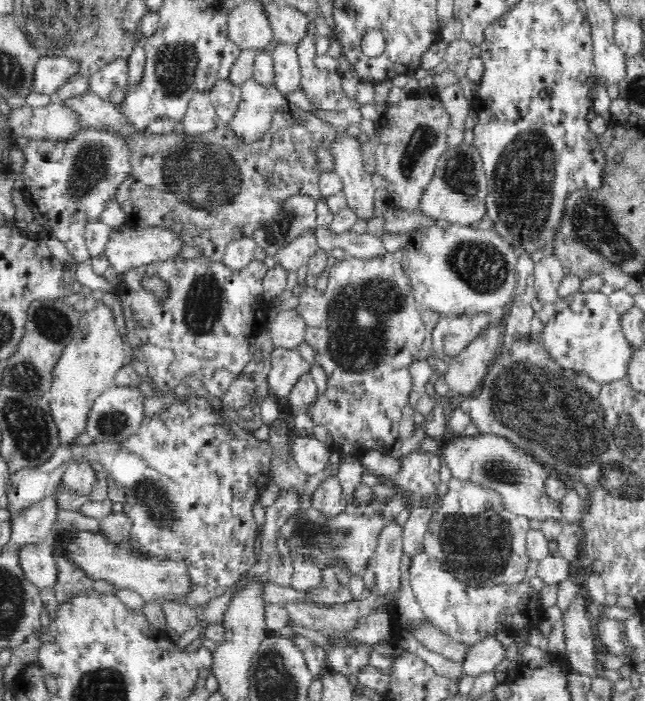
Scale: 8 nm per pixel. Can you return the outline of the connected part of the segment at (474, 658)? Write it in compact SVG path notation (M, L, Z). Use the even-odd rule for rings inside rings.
M484 638L482 642L470 645L468 658L462 662L463 674L477 677L482 673L497 671L505 664L508 648L495 638Z

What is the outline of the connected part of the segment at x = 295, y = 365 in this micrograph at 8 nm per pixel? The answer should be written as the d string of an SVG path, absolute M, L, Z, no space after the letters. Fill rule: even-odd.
M276 347L271 357L272 368L267 376L269 391L278 398L289 396L292 385L309 370L309 364L296 349Z

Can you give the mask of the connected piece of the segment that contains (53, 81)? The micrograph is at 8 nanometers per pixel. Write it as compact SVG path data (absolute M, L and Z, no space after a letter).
M41 56L34 68L31 92L54 96L78 72L79 62L71 57Z

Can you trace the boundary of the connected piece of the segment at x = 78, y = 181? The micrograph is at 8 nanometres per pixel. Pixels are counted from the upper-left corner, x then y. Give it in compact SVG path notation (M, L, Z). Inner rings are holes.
M82 124L70 138L29 139L22 152L26 158L20 174L22 189L32 198L36 222L42 223L51 236L65 243L76 261L91 260L92 256L83 243L85 223L100 220L106 207L116 200L120 185L130 176L132 149L129 139L116 129Z

